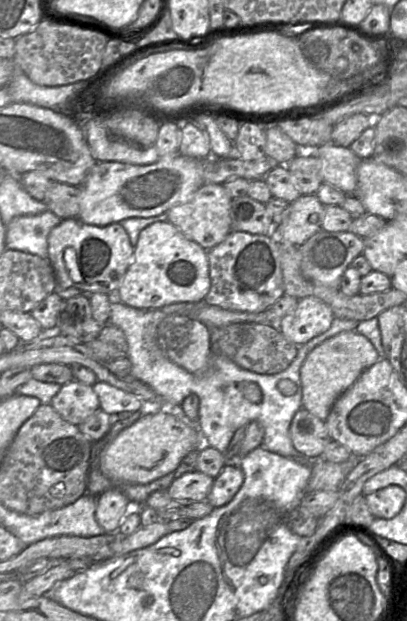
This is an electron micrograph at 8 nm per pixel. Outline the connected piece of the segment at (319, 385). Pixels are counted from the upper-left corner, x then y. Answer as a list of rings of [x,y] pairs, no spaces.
[[[356,331],[341,332],[326,339],[306,356],[301,366],[302,407],[326,421],[335,401],[379,359],[372,343]]]

